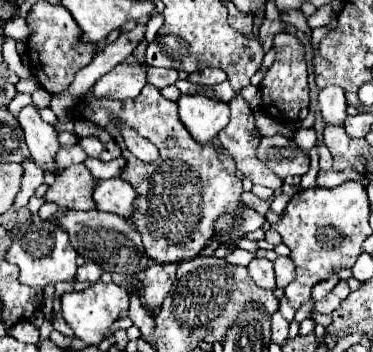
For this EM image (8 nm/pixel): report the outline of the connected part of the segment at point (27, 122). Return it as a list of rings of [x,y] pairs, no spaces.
[[[24,106],[18,114],[18,124],[24,130],[24,140],[28,144],[30,156],[38,162],[40,168],[56,170],[54,168],[54,152],[58,152],[60,144],[56,140],[56,130],[42,122],[36,106]]]

